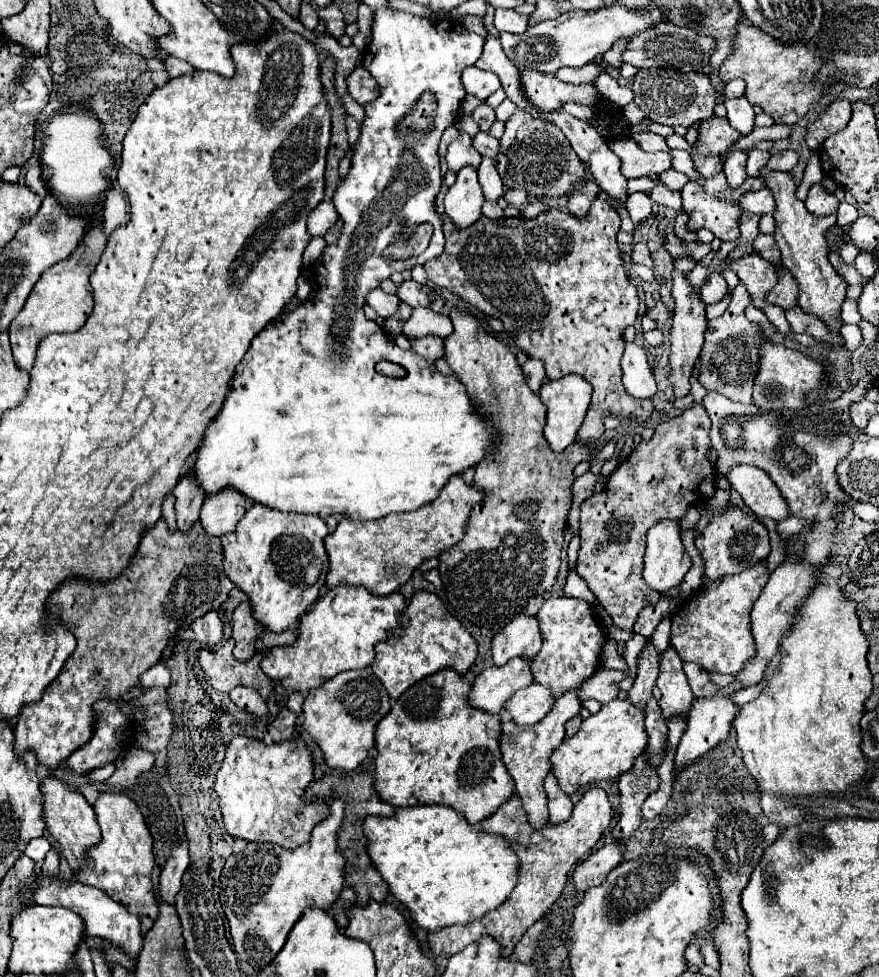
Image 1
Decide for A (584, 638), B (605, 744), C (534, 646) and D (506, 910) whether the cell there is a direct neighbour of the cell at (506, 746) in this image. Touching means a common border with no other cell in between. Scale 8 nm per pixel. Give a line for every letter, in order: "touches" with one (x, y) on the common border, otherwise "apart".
A: touches (567, 692)
B: touches (552, 752)
C: apart
D: touches (526, 815)

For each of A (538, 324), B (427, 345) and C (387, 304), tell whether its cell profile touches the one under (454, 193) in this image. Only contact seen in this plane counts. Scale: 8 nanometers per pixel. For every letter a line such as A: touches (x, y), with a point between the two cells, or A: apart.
A: touches (456, 226)
B: apart
C: apart

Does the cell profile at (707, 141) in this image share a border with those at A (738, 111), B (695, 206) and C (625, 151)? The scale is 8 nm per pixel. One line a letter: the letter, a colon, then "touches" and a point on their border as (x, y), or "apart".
A: touches (733, 127)
B: touches (705, 154)
C: apart

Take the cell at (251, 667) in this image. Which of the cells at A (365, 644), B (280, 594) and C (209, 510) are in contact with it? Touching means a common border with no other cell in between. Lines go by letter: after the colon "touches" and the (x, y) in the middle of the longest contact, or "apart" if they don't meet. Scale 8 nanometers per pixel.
A: touches (264, 671)
B: apart
C: apart

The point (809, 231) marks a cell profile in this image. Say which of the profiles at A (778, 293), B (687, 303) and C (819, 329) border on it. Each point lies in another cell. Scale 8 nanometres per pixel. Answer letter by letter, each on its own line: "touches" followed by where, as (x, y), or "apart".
A: touches (794, 279)
B: apart
C: touches (818, 319)

